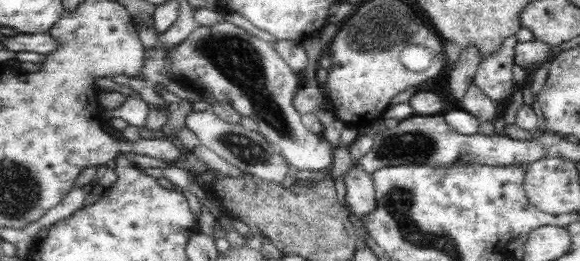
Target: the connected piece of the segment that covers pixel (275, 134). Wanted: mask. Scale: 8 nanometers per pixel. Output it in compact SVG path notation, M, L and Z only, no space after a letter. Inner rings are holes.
M219 17L212 26L198 25L188 38L174 49L166 50L162 44L154 49L145 50L145 64L141 67L139 77L153 85L174 94L180 102L196 103L204 101L209 108L212 104L230 104L240 116L256 122L259 133L287 159L298 171L330 172L333 145L304 127L302 117L296 107L294 98L302 87L302 77L296 74L278 54L269 42L261 40L238 27L225 18Z

